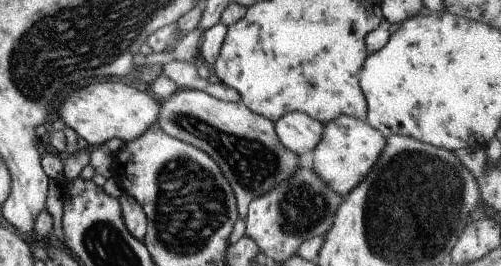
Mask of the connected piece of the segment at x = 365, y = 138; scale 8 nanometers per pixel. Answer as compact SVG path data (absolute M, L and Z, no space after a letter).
M340 115L336 119L323 124L320 141L312 150L311 170L324 183L327 183L332 191L345 196L371 170L373 163L383 150L384 144L385 137L365 121Z

